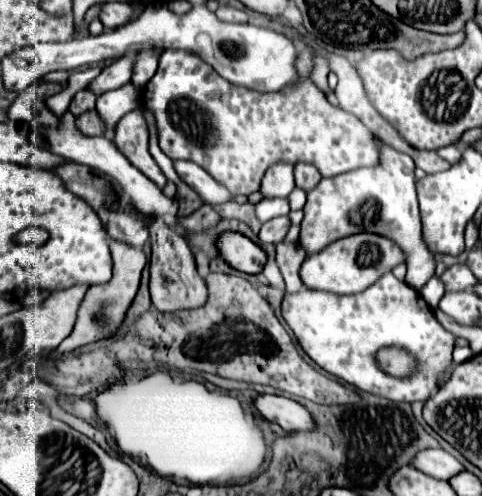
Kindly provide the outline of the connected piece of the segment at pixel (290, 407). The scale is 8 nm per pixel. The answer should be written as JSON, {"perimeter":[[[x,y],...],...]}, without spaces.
{"perimeter":[[[258,395],[254,399],[254,407],[264,419],[278,423],[286,433],[310,431],[314,427],[312,415],[294,399],[280,395]]]}

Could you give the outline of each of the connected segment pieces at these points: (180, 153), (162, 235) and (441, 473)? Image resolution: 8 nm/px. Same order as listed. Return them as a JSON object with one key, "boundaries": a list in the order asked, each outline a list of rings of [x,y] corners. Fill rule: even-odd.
{"boundaries":[[[[300,49],[298,69],[302,71],[302,81],[294,89],[286,89],[280,93],[258,93],[246,87],[236,87],[222,79],[208,63],[204,63],[198,55],[188,51],[164,51],[160,57],[160,65],[156,75],[140,89],[140,105],[154,113],[156,129],[158,129],[158,145],[172,159],[188,159],[206,169],[220,185],[228,187],[232,195],[250,195],[260,189],[260,179],[272,163],[284,161],[288,165],[296,165],[298,161],[314,165],[322,177],[334,177],[358,167],[374,167],[378,163],[378,147],[374,143],[372,131],[352,113],[346,113],[340,107],[330,105],[324,99],[324,93],[312,83],[312,53],[308,49]]],[[[146,217],[144,219],[148,231],[150,231],[150,243],[152,243],[152,259],[150,259],[150,295],[152,305],[158,311],[178,311],[178,309],[196,309],[206,303],[208,291],[206,283],[196,271],[194,255],[182,235],[178,235],[174,229],[170,229],[162,219],[158,217]]],[[[428,449],[428,451],[420,451],[420,455],[416,455],[416,459],[412,459],[412,463],[416,469],[424,471],[426,475],[432,475],[436,479],[450,479],[454,475],[458,475],[460,471],[464,471],[464,467],[446,451],[442,449]]]]}

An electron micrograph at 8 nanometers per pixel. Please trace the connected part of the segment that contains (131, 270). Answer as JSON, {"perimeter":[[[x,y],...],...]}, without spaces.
{"perimeter":[[[114,239],[110,241],[110,251],[112,251],[112,259],[114,259],[114,271],[112,271],[112,279],[108,283],[100,283],[100,285],[92,285],[78,309],[78,321],[74,325],[74,331],[60,343],[60,347],[56,349],[58,353],[66,353],[66,351],[74,351],[76,347],[94,343],[102,337],[110,337],[116,327],[122,323],[128,307],[132,305],[132,299],[138,291],[140,285],[140,273],[146,265],[146,255],[142,249],[130,247],[126,243],[118,243]]]}

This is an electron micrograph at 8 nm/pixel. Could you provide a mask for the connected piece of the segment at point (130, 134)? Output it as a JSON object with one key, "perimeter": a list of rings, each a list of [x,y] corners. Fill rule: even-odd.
{"perimeter":[[[138,109],[126,113],[116,123],[114,143],[128,157],[128,161],[134,167],[140,167],[140,171],[148,179],[152,179],[160,189],[168,183],[166,175],[162,173],[162,169],[156,165],[156,161],[148,153],[148,125],[146,125],[144,115]]]}

